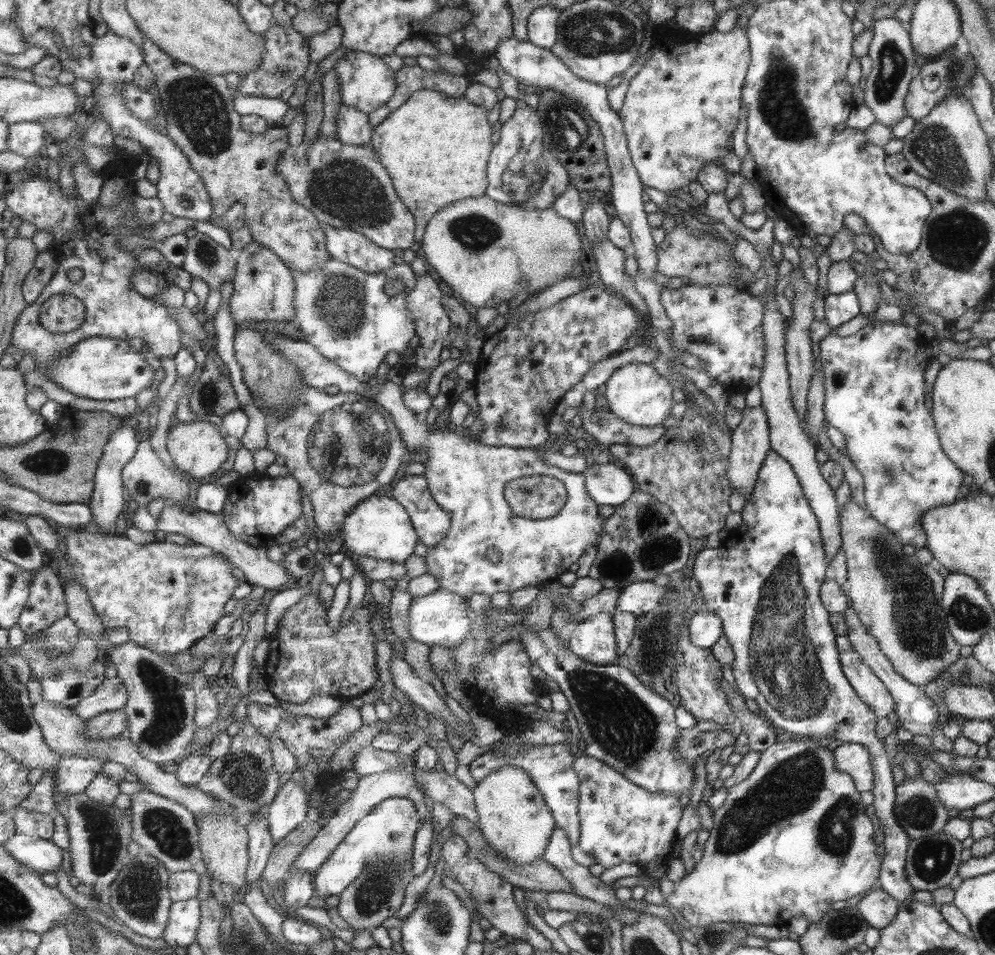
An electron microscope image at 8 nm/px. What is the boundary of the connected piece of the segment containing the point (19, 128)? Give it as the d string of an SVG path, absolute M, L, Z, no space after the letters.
M40 122L11 123L8 143L12 152L31 160L33 160L34 154L39 154L43 145L53 146L50 137Z

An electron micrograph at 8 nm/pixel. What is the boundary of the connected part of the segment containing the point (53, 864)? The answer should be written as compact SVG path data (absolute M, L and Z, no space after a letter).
M16 834L5 841L4 847L23 864L40 872L40 874L54 873L57 866L63 862L63 849L53 840Z

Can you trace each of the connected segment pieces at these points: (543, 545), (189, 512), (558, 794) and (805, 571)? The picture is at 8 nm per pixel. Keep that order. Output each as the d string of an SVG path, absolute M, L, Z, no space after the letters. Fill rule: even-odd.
M385 380L384 383L380 384L380 389L374 394L373 400L375 400L374 402L379 403L392 415L392 420L400 432L402 441L408 446L408 450L413 453L419 452L419 454L426 454L428 459L424 463L425 472L423 474L427 477L429 489L431 490L435 501L441 506L441 508L449 512L449 517L451 517L451 532L445 536L445 540L443 540L443 542L435 545L435 548L430 548L431 550L429 550L429 553L425 556L427 573L431 574L438 582L440 582L440 587L442 589L448 590L449 592L454 592L455 594L463 596L468 600L471 598L471 596L473 596L473 594L486 594L490 597L491 594L495 594L495 592L510 593L515 592L515 590L525 586L538 587L541 583L553 582L553 578L557 578L559 574L565 574L571 562L578 562L577 558L579 558L579 554L583 552L583 548L585 548L587 544L597 548L597 540L600 540L601 532L604 531L602 528L604 520L598 517L597 504L592 500L591 497L589 497L587 490L584 488L584 476L582 473L571 473L543 463L543 453L542 450L539 449L511 448L508 446L488 445L482 443L478 438L474 437L473 439L473 437L468 436L466 431L453 432L451 425L433 424L429 427L425 422L421 422L421 420L417 418L417 413L404 403L404 393L405 392L403 392L400 381L392 382ZM535 475L545 475L560 480L566 491L565 505L563 508L561 508L561 511L559 511L556 516L553 516L549 519L531 520L529 517L516 516L516 514L512 512L511 506L508 505L508 502L505 501L504 498L505 484L507 484L510 480ZM489 549L493 549L493 551L499 555L499 562L497 564L492 564L489 562L487 558L487 552L489 552Z
M187 502L174 505L167 504L165 510L159 516L158 530L163 533L183 535L195 543L210 546L214 552L227 556L229 561L243 572L247 583L262 586L267 590L279 591L285 587L290 587L295 580L279 562L273 562L273 560L267 558L267 545L254 548L244 541L241 541L240 538L235 537L231 533L231 529L227 527L226 519L221 513L209 513L199 509L197 506L193 508Z
M508 740L505 746L501 746L497 754L491 754L490 751L479 755L469 764L472 778L476 781L483 781L491 773L497 771L502 766L516 766L521 771L532 778L533 785L540 791L544 803L548 805L552 816L556 821L556 827L565 831L569 842L578 842L579 819L578 803L580 798L580 780L577 780L577 773L573 772L575 758L571 756L567 743L556 743L543 746L532 746L521 748L519 740Z
M769 450L768 454L764 456L764 462L761 463L759 475L756 479L755 487L753 487L753 493L751 497L747 498L745 506L740 511L741 513L741 524L733 530L732 534L729 535L721 546L716 549L705 547L698 553L693 564L693 580L697 582L699 590L703 596L702 602L703 608L709 612L715 613L719 620L721 620L722 632L725 636L728 644L732 648L733 662L730 664L732 675L734 678L734 684L744 699L749 698L756 702L761 712L764 712L764 716L772 726L781 728L784 732L789 734L797 734L797 736L803 736L808 739L817 739L819 741L829 742L832 740L839 740L842 743L855 743L863 744L868 749L868 755L871 757L871 763L873 766L873 775L875 782L873 783L872 794L874 795L872 803L873 812L879 819L884 839L882 840L884 846L884 856L881 858L880 868L880 879L878 880L878 888L884 890L891 898L894 898L899 904L903 901L911 899L911 893L914 892L914 888L907 882L904 873L904 858L905 853L910 841L907 833L895 822L894 817L894 792L896 784L892 780L892 768L890 765L890 754L886 753L883 747L883 740L877 738L875 734L875 725L877 722L876 714L870 709L868 704L856 695L855 689L849 684L847 677L843 673L843 669L840 665L839 649L836 647L836 634L835 630L832 629L831 622L828 620L828 611L824 608L824 604L820 601L820 584L823 581L825 569L828 566L825 562L824 556L824 545L821 544L820 537L820 524L817 521L815 514L812 512L811 506L808 505L808 500L805 500L803 489L801 488L800 481L798 480L796 473L794 472L792 465L781 457L778 453Z

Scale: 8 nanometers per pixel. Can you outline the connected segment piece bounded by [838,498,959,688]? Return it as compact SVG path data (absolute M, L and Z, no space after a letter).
M851 498L841 509L838 509L840 519L841 547L845 554L847 565L847 580L844 592L859 617L859 622L866 627L867 633L873 636L879 650L888 658L894 671L907 682L920 688L925 687L931 680L955 663L959 656L959 644L949 636L945 613L939 610L941 600L941 584L943 578L931 570L931 574L923 572L914 555L899 554L901 541L880 522L875 521L866 512L861 511Z

